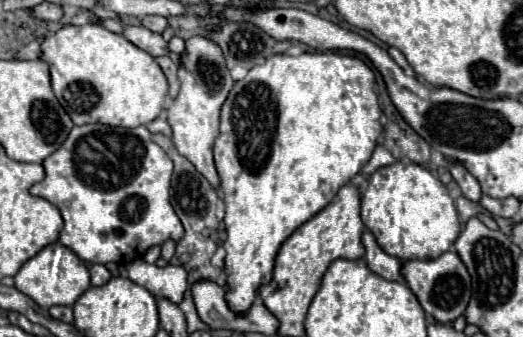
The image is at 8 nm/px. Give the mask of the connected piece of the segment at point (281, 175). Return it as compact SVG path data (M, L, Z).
M282 41L282 42L290 42L290 48L294 46L294 44L298 44L304 52L300 54L300 56L290 56L290 52L288 50L281 54L276 54L274 56L270 56L264 64L258 64L258 66L252 66L250 70L248 68L244 68L241 66L241 80L238 82L234 82L234 88L230 90L230 94L228 94L228 98L226 98L226 102L224 102L224 106L222 106L222 114L220 114L220 136L216 138L216 142L214 142L214 162L216 162L216 168L218 168L218 174L220 174L220 186L222 186L222 192L224 192L224 204L226 204L226 216L224 216L224 228L226 228L226 240L224 240L224 248L226 248L226 272L228 272L228 278L226 278L226 288L228 288L228 292L226 292L226 302L228 302L228 306L232 308L232 310L236 310L236 312L242 312L242 310L246 310L246 308L250 308L250 304L254 302L254 298L256 298L256 292L258 292L258 288L262 286L262 284L266 284L266 282L270 282L272 280L272 268L274 268L274 258L276 258L276 252L278 252L278 248L282 246L282 242L300 226L300 224L304 224L306 220L310 220L314 214L318 214L318 210L322 210L334 196L336 196L336 192L344 186L344 184L348 184L360 170L362 170L362 166L370 160L370 156L372 156L372 152L374 152L374 148L376 148L376 144L378 144L378 136L382 134L382 124L380 124L380 116L382 116L382 110L380 110L380 102L378 102L378 96L376 96L376 92L374 92L374 82L376 82L376 78L374 78L374 72L370 70L370 66L364 62L364 60L360 60L360 58L356 58L356 56L346 56L346 54L340 54L340 52L318 52L317 50L310 48L309 46L302 44L300 42L294 41Z

